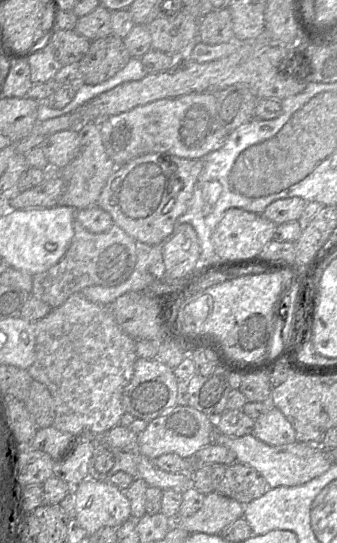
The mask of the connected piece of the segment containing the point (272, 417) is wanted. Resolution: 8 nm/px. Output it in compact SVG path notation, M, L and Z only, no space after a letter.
M270 406L264 414L255 419L252 433L269 445L283 445L296 441L293 426L274 406Z

